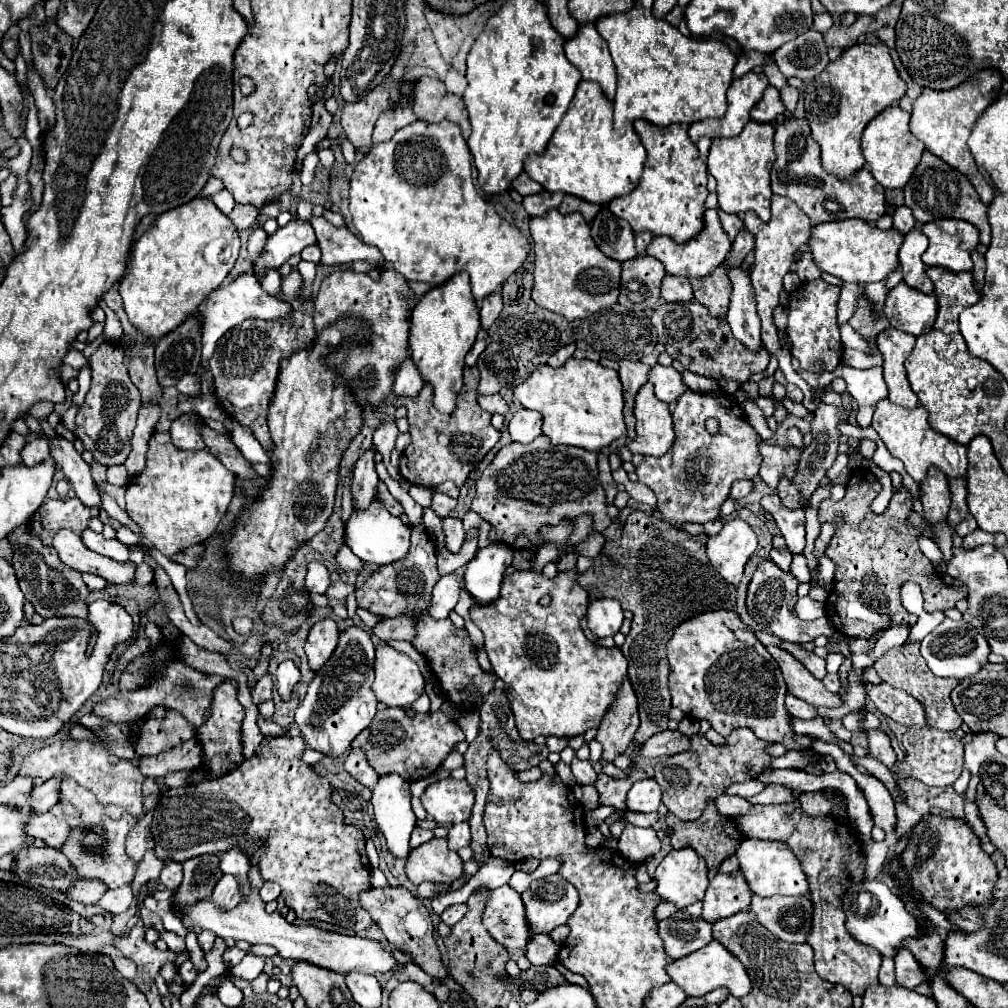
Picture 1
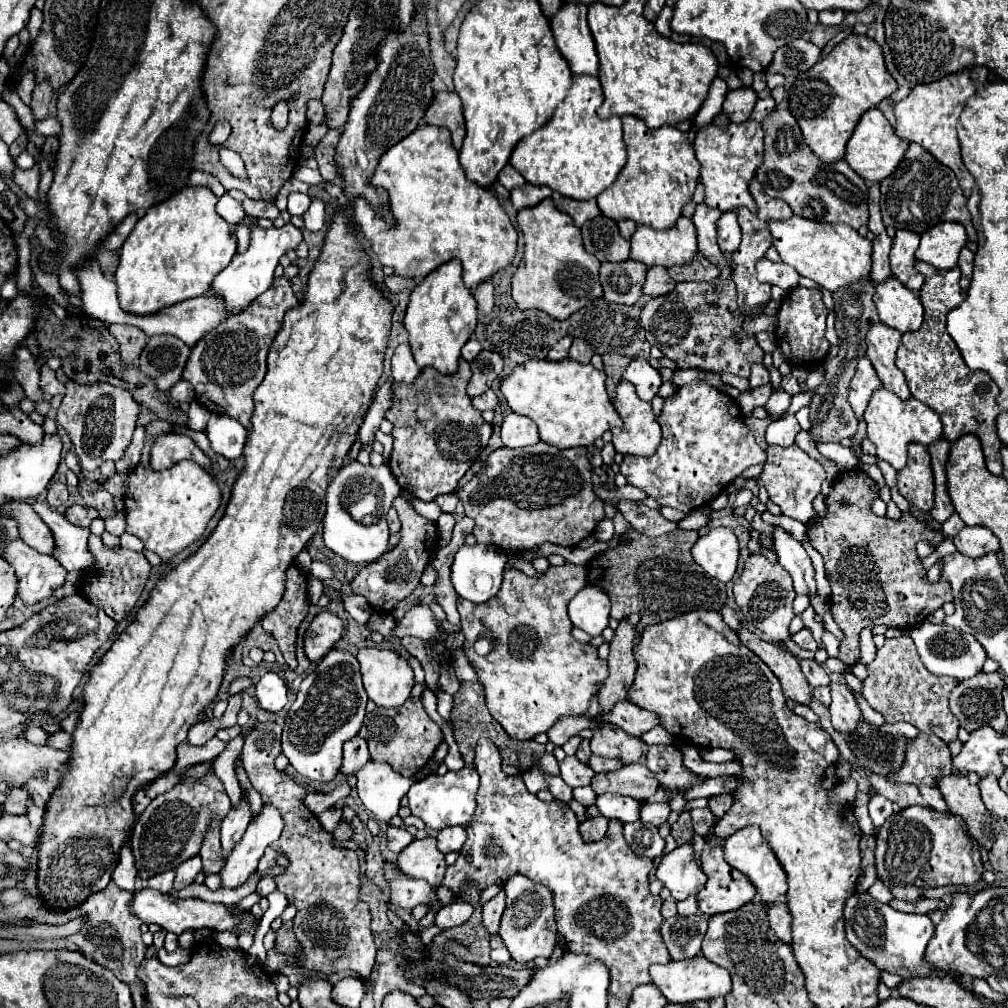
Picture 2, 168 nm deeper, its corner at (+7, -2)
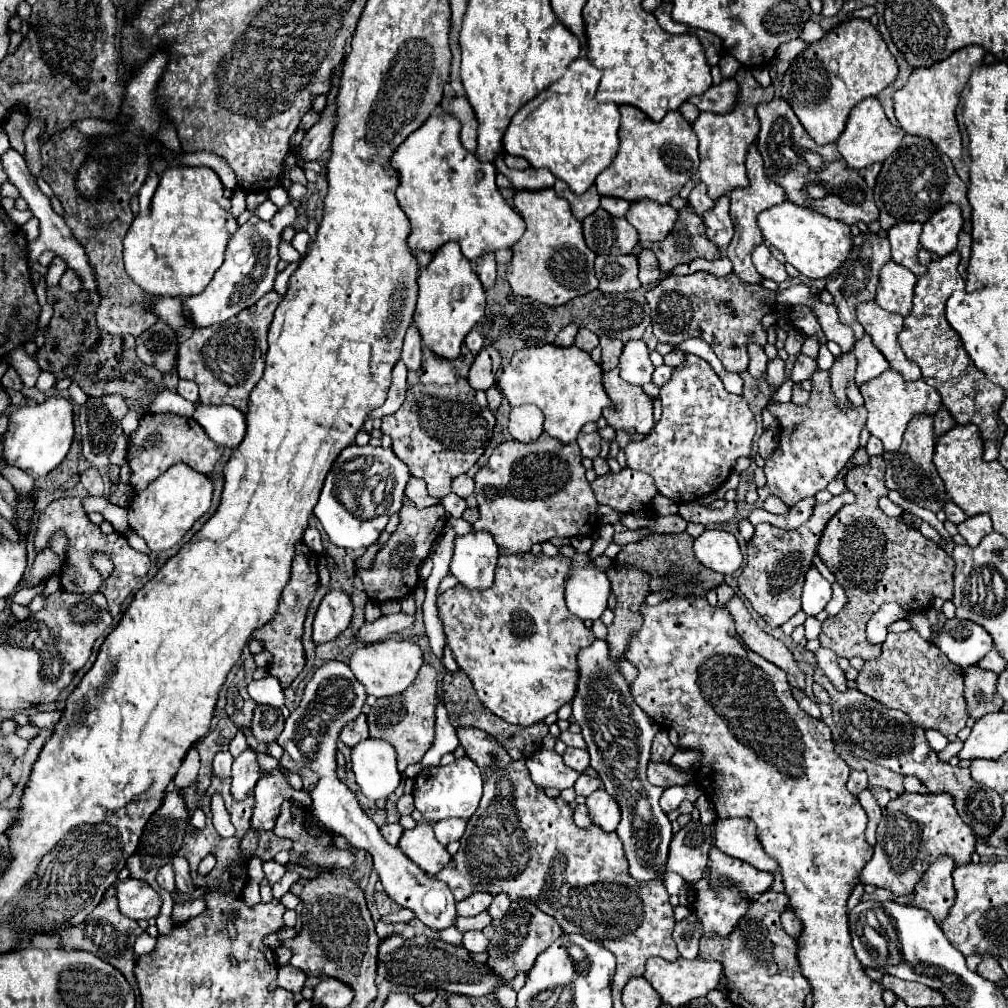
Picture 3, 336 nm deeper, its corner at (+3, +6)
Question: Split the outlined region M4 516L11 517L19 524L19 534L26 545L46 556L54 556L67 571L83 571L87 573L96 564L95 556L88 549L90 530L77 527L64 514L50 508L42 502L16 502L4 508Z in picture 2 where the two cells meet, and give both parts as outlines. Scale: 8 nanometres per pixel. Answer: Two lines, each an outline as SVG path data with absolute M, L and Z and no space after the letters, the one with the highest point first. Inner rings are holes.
M30 502L10 503L4 508L4 516L19 524L19 534L26 545L46 556L54 556L55 538L49 526L35 513Z
M32 502L32 509L51 529L55 538L54 557L64 565L67 571L83 571L87 573L96 564L95 556L88 549L90 530L77 527L64 514L50 508L42 502Z

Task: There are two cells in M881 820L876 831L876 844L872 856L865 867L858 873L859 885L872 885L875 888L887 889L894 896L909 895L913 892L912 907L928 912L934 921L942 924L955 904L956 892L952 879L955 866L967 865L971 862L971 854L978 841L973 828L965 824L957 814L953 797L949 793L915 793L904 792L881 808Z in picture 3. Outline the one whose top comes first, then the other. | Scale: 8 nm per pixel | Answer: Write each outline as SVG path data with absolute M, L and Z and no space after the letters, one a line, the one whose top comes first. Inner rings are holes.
M904 792L892 799L881 808L881 820L876 831L876 844L872 856L865 864L865 867L858 873L859 885L872 885L875 888L887 889L894 896L909 895L921 879L923 873L931 863L941 855L951 856L956 866L967 865L971 862L971 854L975 851L978 841L973 828L965 824L957 814L954 807L953 797L949 793L915 793Z
M951 856L937 857L912 891L914 897L910 905L928 912L938 924L943 923L955 904L956 892L952 879L955 866Z

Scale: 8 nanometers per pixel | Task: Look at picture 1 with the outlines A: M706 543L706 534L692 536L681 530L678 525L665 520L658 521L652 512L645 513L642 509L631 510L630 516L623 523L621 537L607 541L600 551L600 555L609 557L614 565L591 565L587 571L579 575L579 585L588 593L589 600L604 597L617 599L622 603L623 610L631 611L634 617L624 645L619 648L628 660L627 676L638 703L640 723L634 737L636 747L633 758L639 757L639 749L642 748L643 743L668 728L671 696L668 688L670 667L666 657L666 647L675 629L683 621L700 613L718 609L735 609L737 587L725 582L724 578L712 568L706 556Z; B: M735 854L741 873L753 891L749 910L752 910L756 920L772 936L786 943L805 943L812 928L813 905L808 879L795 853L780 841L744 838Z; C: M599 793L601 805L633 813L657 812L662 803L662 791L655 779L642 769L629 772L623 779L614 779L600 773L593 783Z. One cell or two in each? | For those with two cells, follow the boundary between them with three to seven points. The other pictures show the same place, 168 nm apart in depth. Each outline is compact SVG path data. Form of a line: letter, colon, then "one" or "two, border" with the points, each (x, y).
A: one
B: two, border (753, 894), (765, 897), (775, 894), (808, 896)
C: two, border (649, 778), (638, 780), (627, 791), (624, 797), (625, 809)

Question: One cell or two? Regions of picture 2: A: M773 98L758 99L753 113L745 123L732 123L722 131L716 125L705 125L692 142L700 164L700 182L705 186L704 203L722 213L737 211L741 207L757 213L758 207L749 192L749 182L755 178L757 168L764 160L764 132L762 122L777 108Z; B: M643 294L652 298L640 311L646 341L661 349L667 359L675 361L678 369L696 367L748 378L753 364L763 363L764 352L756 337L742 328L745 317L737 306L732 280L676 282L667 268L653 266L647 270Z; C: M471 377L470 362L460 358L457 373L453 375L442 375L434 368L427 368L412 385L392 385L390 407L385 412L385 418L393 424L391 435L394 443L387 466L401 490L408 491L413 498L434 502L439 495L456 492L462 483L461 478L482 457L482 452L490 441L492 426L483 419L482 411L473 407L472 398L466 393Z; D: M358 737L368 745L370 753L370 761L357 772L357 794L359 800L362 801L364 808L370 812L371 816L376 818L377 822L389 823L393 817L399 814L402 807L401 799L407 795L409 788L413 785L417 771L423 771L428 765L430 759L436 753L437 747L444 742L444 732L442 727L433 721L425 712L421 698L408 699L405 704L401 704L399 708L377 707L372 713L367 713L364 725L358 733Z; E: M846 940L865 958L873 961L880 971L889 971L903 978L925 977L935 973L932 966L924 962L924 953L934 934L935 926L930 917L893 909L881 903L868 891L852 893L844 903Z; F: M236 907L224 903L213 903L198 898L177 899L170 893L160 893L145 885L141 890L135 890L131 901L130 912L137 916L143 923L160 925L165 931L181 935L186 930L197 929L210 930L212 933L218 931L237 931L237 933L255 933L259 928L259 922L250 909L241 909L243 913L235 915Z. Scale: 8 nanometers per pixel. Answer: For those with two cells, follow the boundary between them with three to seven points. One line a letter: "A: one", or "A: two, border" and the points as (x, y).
A: one
B: two, border (676, 282), (669, 292), (652, 298)
C: one
D: two, border (370, 760), (383, 761), (403, 775), (414, 777)
E: one
F: one

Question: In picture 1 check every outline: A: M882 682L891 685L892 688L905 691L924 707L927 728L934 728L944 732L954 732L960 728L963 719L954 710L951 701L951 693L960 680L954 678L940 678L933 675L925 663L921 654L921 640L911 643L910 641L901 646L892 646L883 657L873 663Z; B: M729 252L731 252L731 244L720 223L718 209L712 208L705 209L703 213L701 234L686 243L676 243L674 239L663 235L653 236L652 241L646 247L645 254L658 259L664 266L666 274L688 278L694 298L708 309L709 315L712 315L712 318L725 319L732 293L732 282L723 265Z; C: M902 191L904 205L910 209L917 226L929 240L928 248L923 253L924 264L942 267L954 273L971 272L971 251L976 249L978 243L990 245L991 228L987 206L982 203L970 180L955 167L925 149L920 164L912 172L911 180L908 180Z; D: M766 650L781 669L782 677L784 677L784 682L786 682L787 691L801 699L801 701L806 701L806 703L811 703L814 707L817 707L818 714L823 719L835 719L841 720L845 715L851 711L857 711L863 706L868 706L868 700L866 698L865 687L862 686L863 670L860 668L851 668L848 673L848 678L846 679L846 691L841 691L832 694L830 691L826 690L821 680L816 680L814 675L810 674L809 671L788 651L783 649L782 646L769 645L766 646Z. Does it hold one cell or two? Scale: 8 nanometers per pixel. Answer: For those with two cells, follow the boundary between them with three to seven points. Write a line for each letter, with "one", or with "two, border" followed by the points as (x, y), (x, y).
A: one
B: two, border (722, 264), (705, 277), (688, 279)
C: two, border (920, 227), (930, 220), (942, 217), (967, 220), (977, 229), (979, 242)
D: two, border (838, 692), (837, 694), (841, 702), (837, 706), (821, 705), (817, 708)

